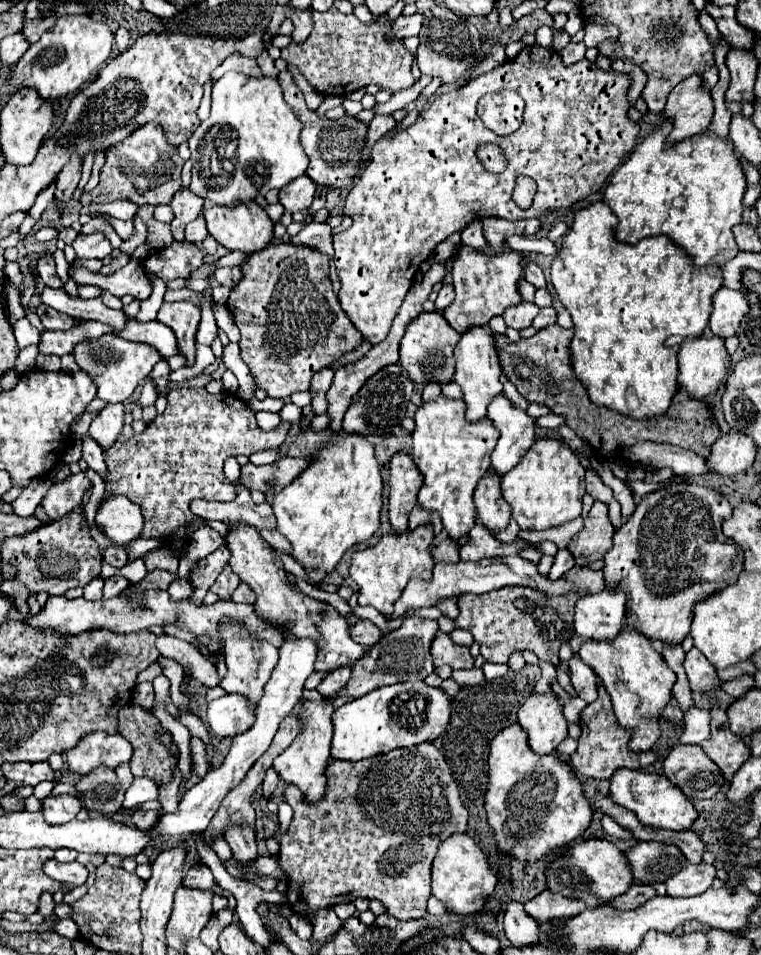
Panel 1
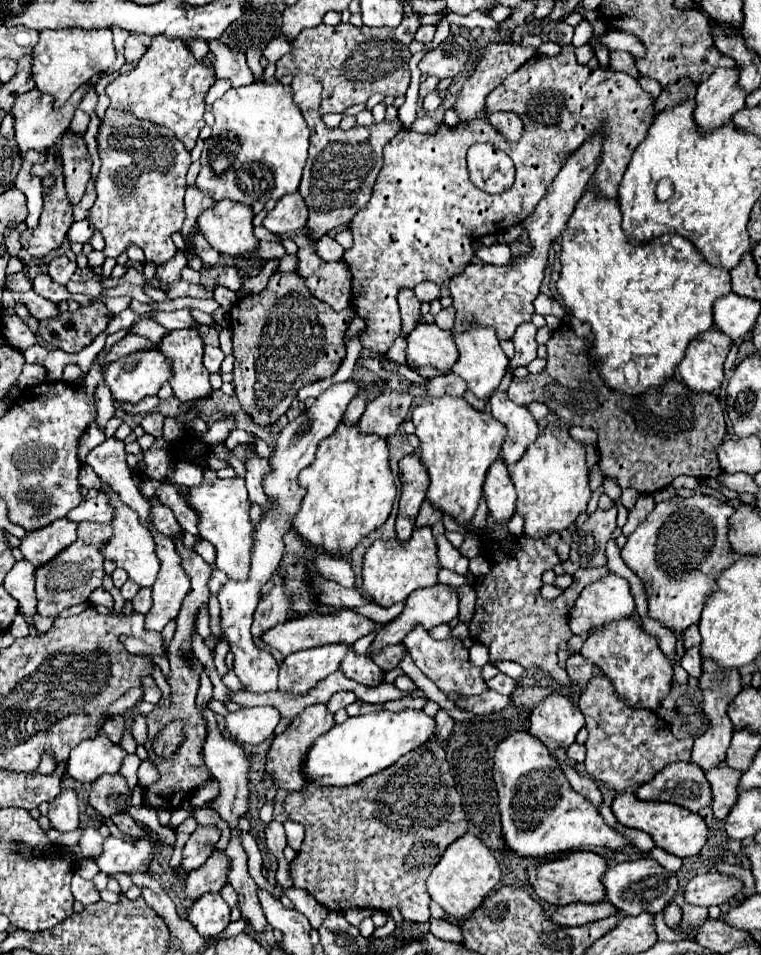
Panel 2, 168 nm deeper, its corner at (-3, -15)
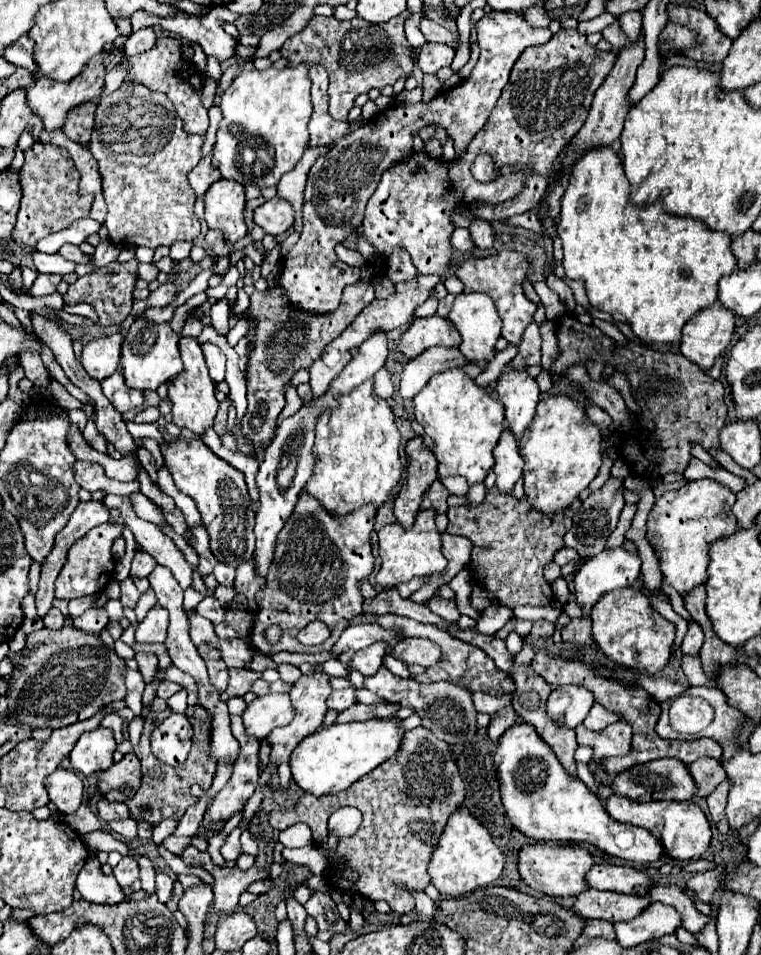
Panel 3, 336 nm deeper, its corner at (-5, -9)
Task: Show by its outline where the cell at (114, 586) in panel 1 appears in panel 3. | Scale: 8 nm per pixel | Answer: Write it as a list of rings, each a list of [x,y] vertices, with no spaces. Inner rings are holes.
[[[137,550],[135,552],[135,558],[133,558],[133,564],[131,564],[131,576],[139,576],[139,578],[145,578],[151,574],[151,570],[157,566],[155,558],[143,550]]]

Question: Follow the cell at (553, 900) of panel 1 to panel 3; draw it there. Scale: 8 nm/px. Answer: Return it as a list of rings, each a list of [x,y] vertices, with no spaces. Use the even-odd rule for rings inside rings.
[[[585,890],[579,894],[573,912],[581,918],[597,918],[607,922],[625,922],[641,914],[651,904],[649,896],[639,894],[619,894],[619,892],[599,892]]]

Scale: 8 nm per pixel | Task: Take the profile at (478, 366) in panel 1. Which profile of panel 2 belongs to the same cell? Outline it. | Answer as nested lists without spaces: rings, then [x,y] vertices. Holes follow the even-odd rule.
[[[469,328],[463,334],[455,334],[455,344],[459,350],[459,360],[453,366],[453,372],[457,376],[461,376],[467,382],[467,388],[479,398],[479,400],[489,400],[493,396],[493,392],[497,390],[505,368],[509,364],[509,358],[505,356],[505,352],[499,346],[499,340],[493,332],[493,328]]]

